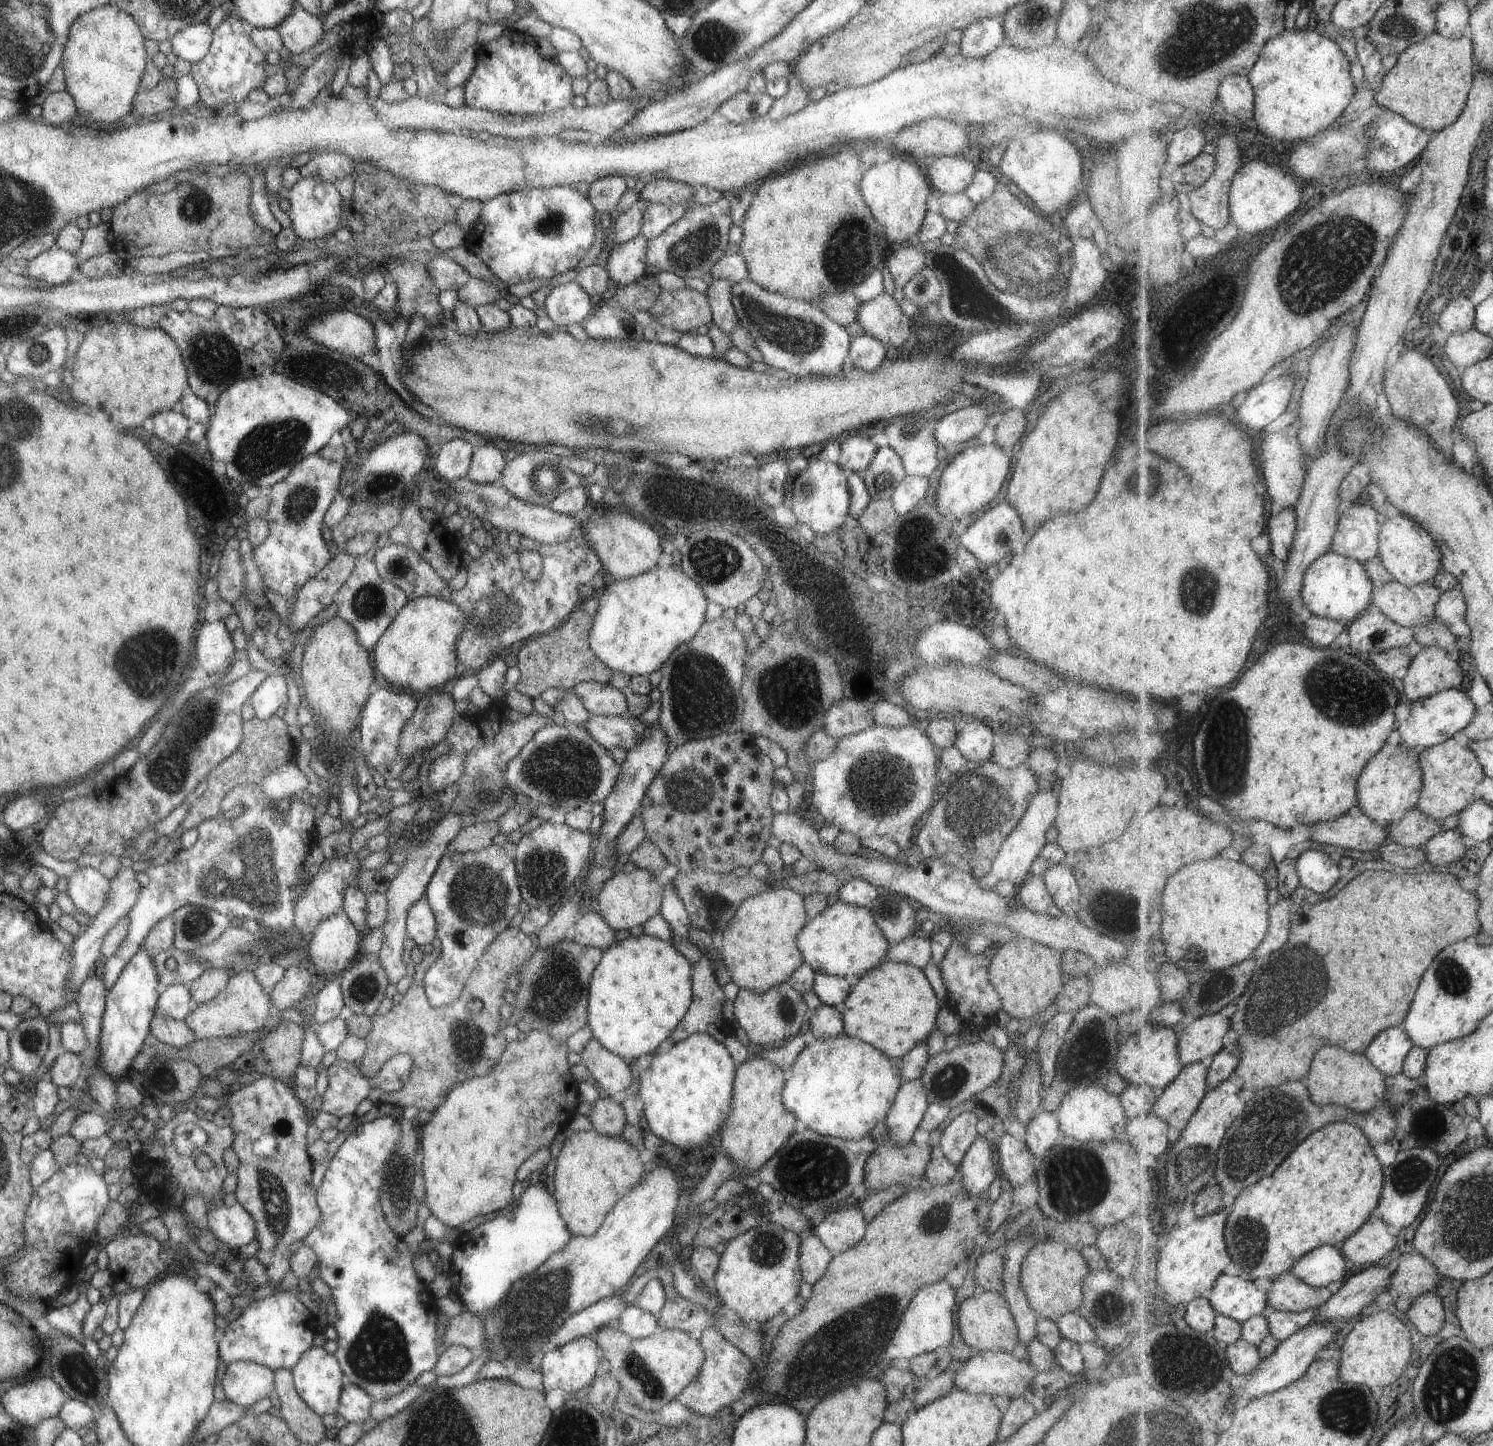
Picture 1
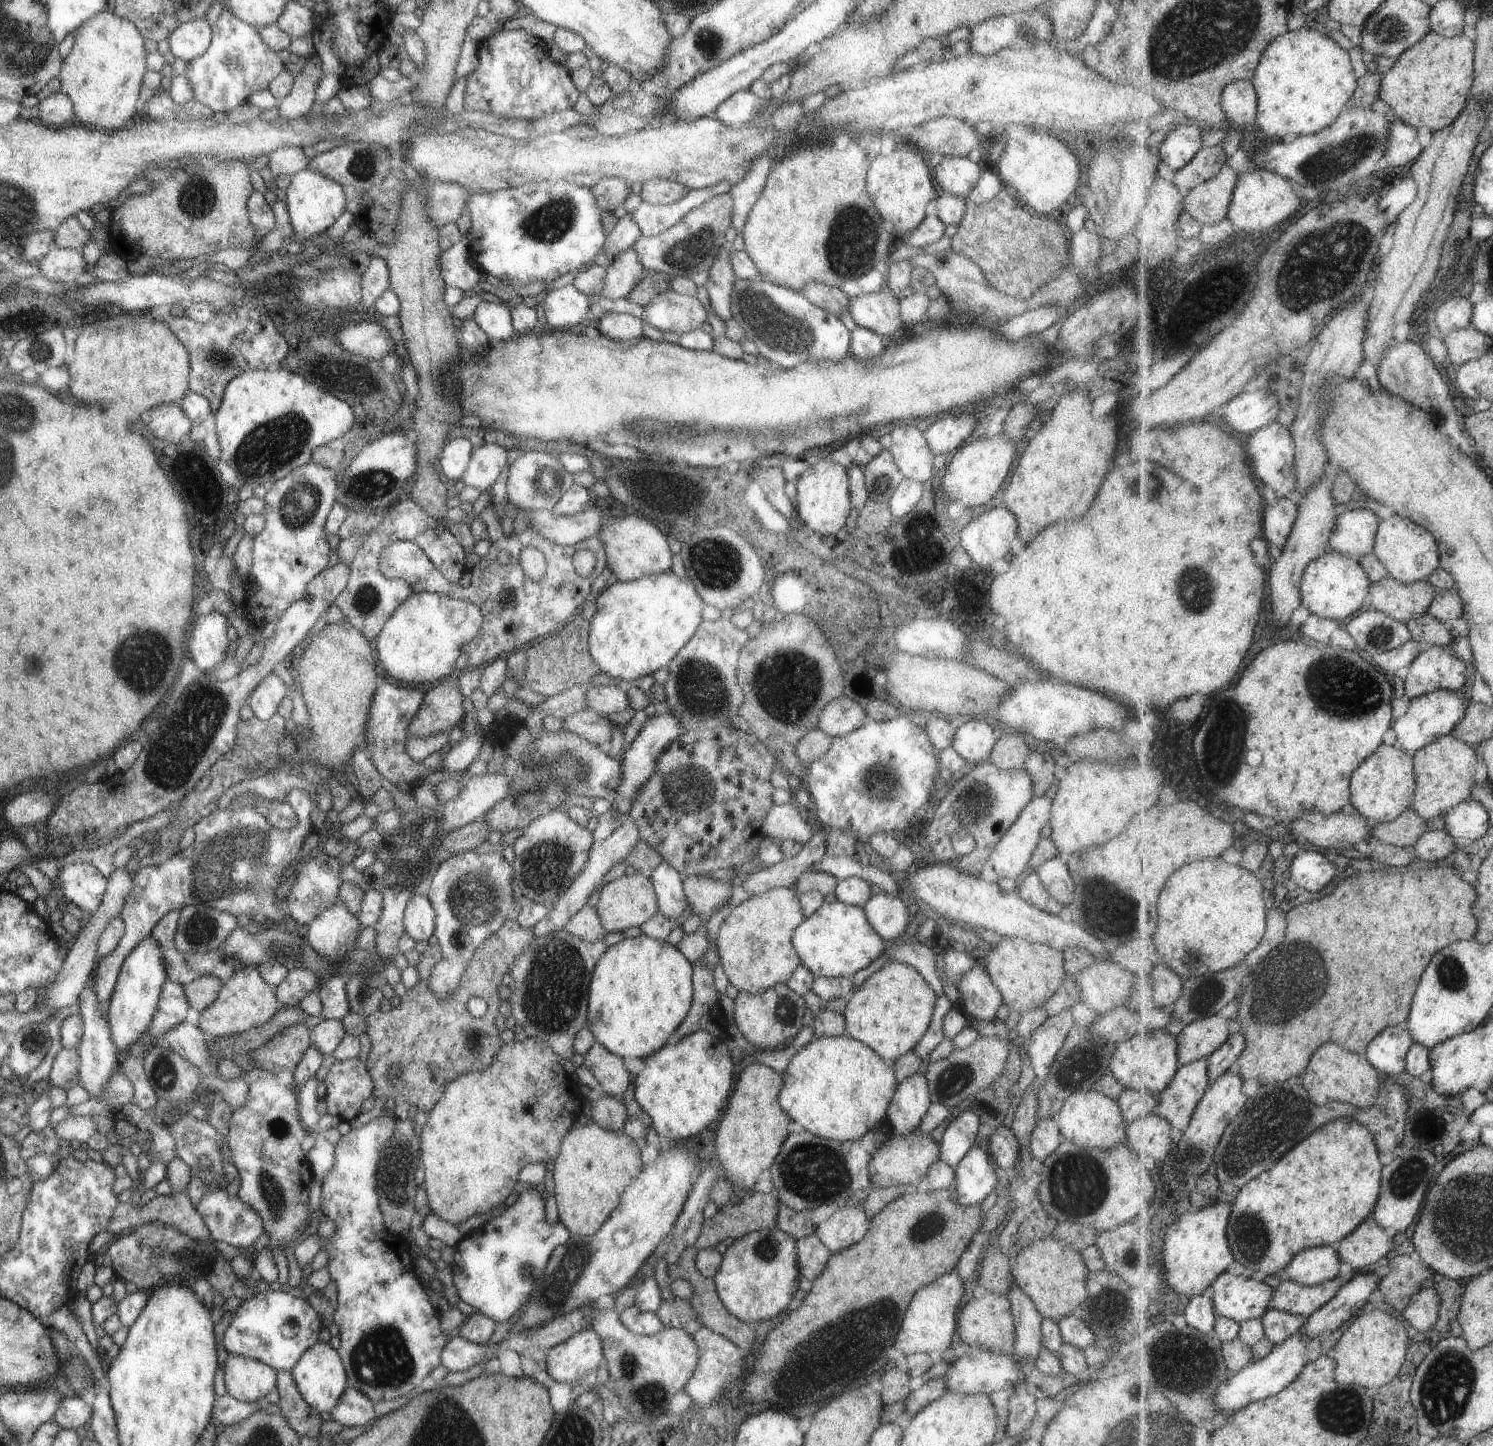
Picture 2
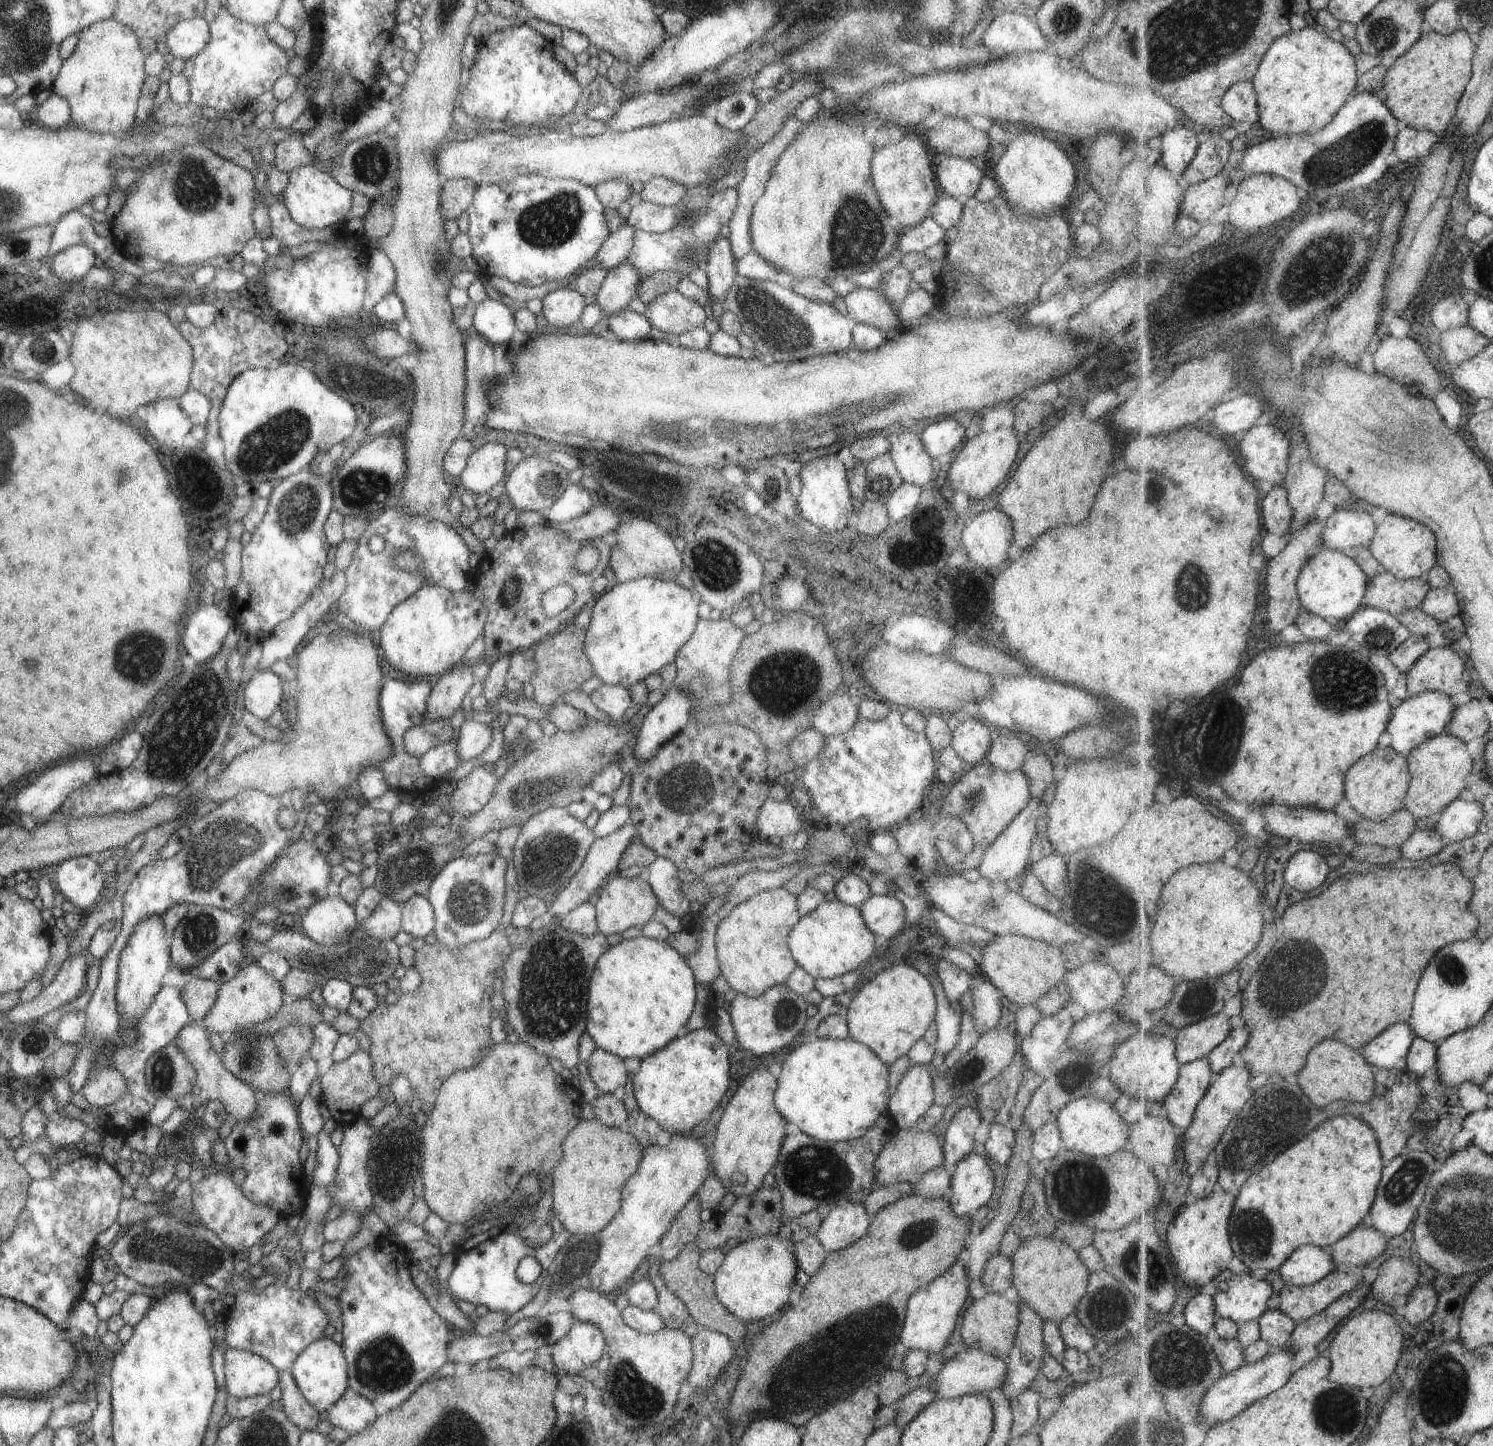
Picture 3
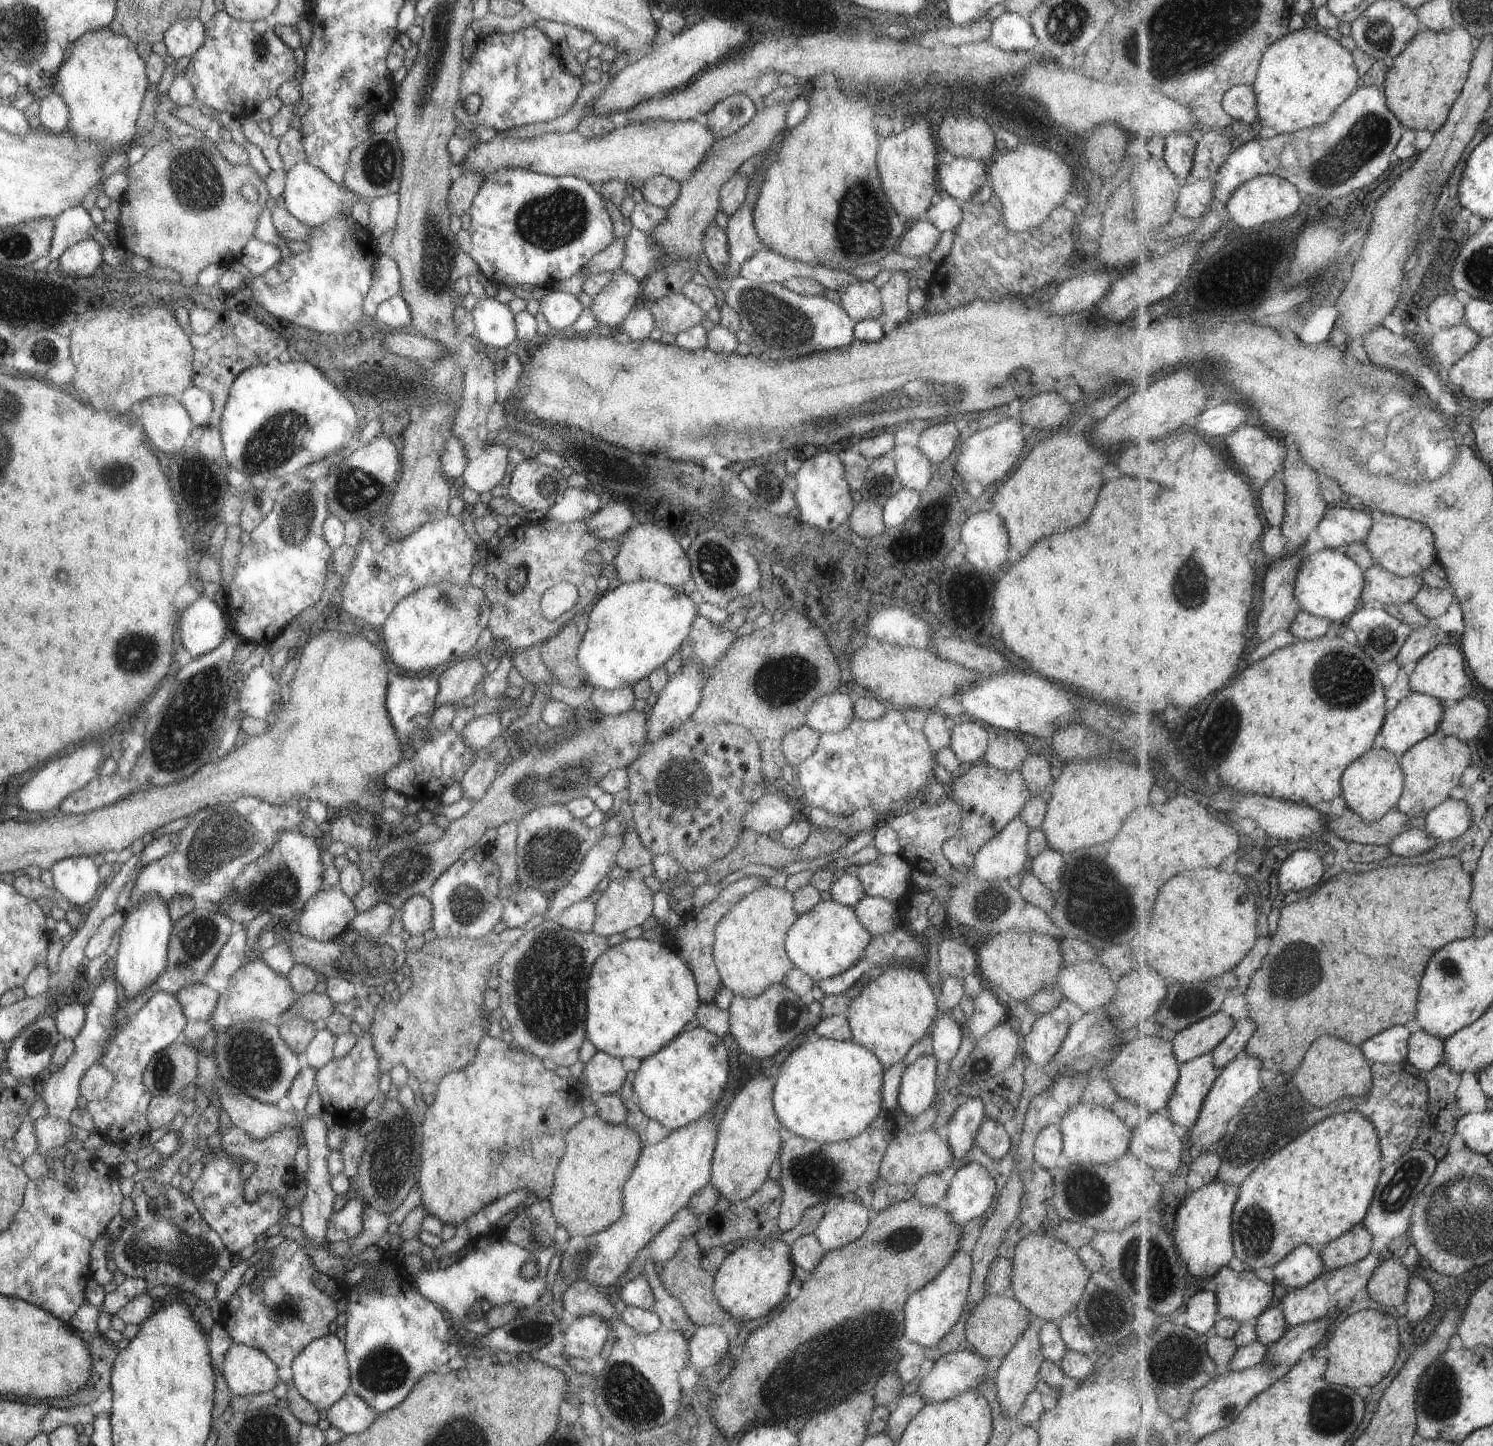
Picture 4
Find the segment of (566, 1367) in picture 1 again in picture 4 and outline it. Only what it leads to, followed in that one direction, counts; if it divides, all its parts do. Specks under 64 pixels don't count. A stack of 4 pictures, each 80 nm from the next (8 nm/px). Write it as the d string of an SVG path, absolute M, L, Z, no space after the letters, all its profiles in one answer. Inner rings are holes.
M595 1312L576 1317L576 1322L569 1324L561 1333L563 1352L569 1358L587 1360L599 1353L607 1340L607 1323Z

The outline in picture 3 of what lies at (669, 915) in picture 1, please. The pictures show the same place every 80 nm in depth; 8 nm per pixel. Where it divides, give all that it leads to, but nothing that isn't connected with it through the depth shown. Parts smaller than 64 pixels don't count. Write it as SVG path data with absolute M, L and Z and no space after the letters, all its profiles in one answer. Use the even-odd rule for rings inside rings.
M657 855L655 860L647 867L647 882L665 912L681 918L687 914L689 901L685 900L680 891L680 882L677 879L675 865L665 857Z

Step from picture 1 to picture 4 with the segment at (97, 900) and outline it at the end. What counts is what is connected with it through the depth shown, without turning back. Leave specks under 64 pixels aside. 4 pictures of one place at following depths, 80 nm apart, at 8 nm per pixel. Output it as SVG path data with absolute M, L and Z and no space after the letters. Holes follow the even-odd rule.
M84 856L69 857L55 862L45 873L45 879L54 890L62 894L63 898L79 909L86 909L104 884L97 875L97 867L92 857Z

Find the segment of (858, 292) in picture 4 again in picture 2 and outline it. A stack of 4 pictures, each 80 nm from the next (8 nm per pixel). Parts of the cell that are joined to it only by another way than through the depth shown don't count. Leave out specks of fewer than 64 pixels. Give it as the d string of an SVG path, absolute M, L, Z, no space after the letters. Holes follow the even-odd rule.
M886 287L878 291L848 298L849 316L858 327L898 339L908 327L898 317L898 299Z

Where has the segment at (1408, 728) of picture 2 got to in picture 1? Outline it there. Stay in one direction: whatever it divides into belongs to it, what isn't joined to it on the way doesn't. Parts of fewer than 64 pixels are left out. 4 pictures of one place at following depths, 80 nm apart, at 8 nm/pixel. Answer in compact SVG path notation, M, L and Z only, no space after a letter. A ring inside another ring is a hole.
M1462 689L1441 691L1425 700L1419 700L1413 704L1411 718L1401 726L1403 743L1418 748L1419 752L1440 745L1452 739L1457 732L1464 731L1473 722L1477 709L1475 702Z

